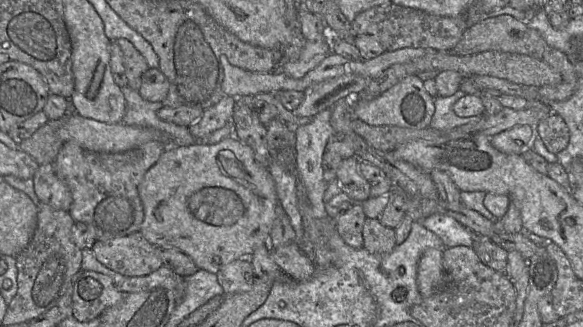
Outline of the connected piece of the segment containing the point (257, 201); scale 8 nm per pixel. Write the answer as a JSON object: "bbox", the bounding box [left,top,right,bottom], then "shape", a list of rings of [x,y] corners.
{"bbox":[138,136,279,273],"shape":[[[231,136],[214,144],[195,143],[184,147],[168,146],[158,161],[145,173],[138,187],[144,209],[144,220],[139,232],[154,246],[174,247],[189,256],[195,265],[202,270],[217,273],[224,265],[240,258],[249,258],[261,244],[269,243],[269,234],[277,214],[279,200],[274,180],[268,166],[260,164],[253,150],[236,137]]]}

